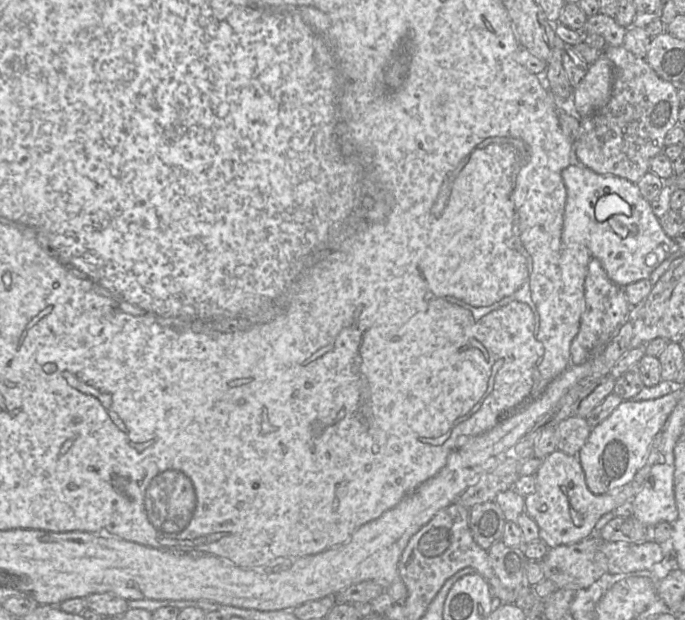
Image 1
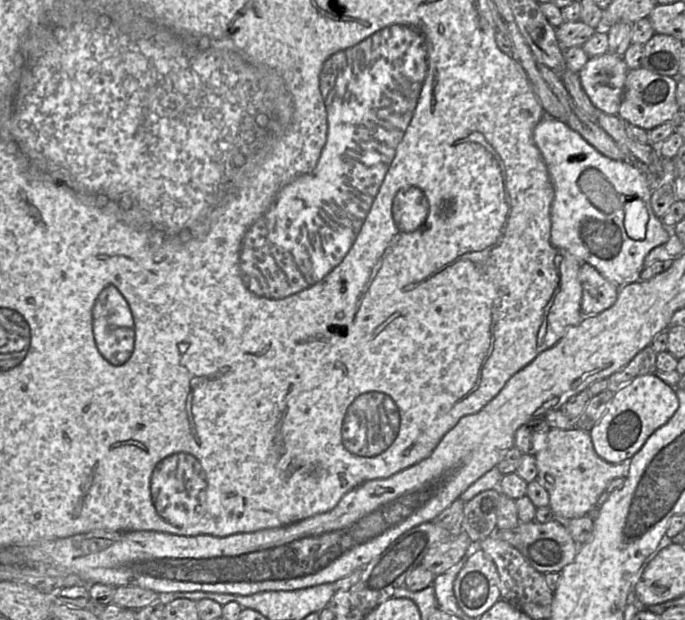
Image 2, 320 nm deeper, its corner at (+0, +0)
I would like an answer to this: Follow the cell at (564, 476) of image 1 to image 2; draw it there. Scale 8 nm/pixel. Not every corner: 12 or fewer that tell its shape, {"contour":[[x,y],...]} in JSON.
{"contour":[[550,429],[535,454],[554,518],[586,516],[628,463],[589,432]]}

